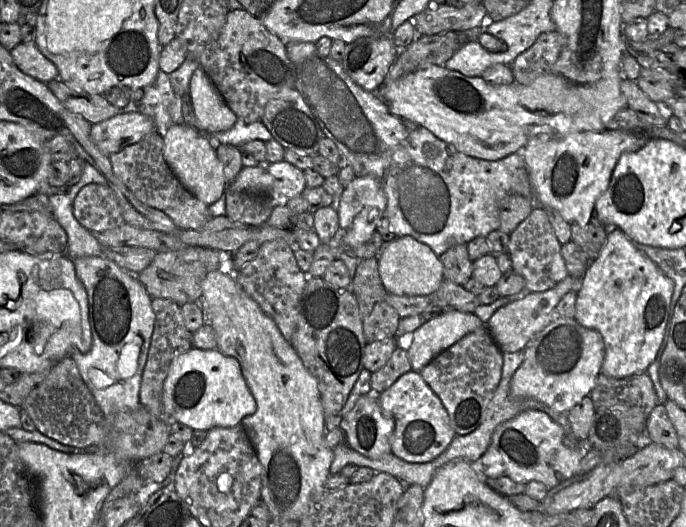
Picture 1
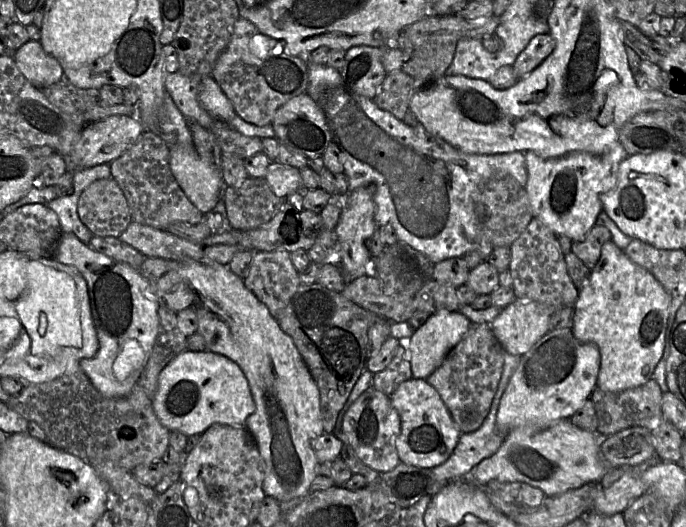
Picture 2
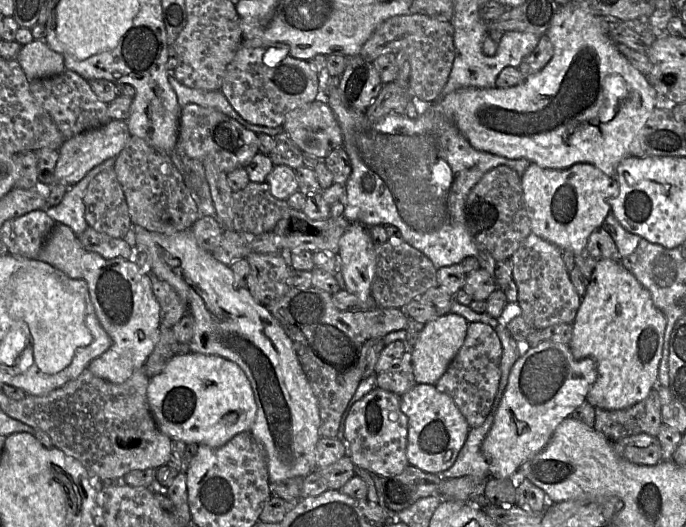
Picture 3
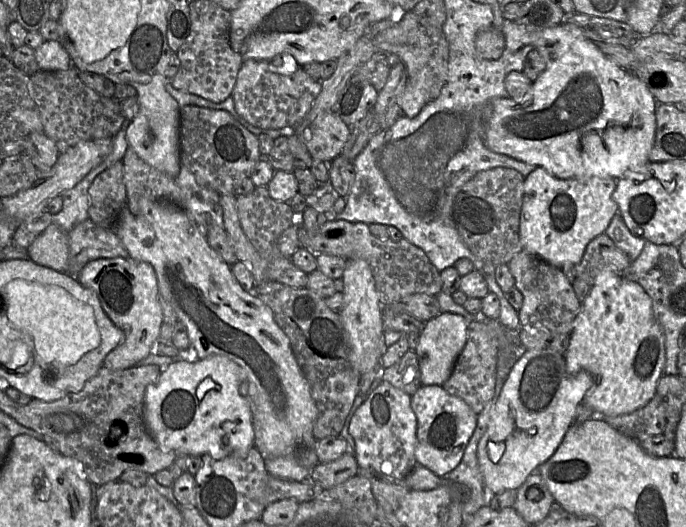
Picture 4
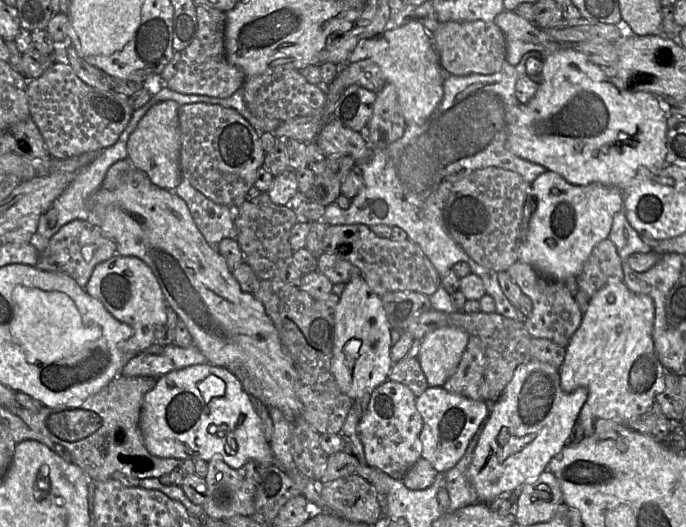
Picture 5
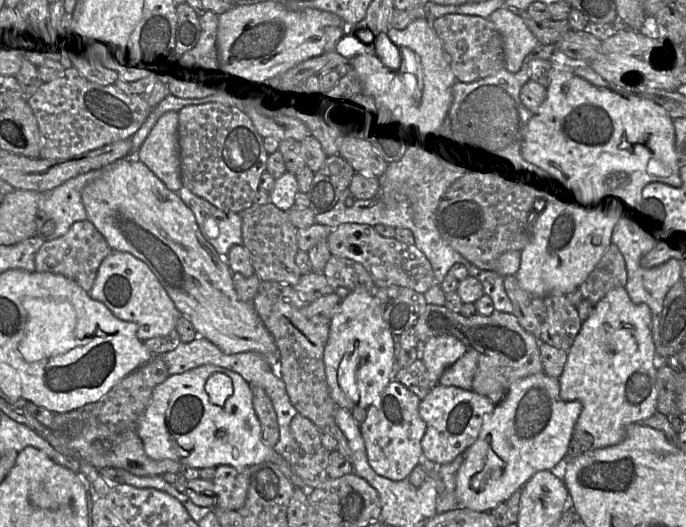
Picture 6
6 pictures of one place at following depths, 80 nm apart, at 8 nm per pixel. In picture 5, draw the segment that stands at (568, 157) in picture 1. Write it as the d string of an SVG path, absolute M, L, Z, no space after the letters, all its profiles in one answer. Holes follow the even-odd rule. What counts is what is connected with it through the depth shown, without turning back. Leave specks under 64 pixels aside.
M546 170L529 184L524 211L534 204L528 226L520 236L519 260L556 281L577 276L593 248L609 237L614 215L623 211L623 192L616 187L591 183L577 185Z

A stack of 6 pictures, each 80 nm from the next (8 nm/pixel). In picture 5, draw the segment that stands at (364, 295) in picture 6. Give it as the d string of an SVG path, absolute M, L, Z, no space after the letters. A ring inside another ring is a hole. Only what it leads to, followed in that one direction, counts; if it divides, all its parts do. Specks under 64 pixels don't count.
M360 275L345 284L340 302L334 311L334 345L331 372L338 388L356 400L388 380L391 360L391 328L381 298Z

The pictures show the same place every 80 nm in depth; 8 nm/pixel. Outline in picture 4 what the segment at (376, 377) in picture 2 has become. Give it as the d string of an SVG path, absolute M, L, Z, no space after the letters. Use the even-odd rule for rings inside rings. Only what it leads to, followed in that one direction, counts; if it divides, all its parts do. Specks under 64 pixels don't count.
M408 350L398 362L382 369L381 380L390 383L411 396L415 394L422 386L416 353Z

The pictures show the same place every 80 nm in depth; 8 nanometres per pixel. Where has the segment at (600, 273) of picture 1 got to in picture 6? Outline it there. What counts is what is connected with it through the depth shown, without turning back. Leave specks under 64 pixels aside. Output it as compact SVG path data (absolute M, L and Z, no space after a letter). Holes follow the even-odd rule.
M619 287L611 290L592 308L590 316L582 323L581 329L574 339L573 344L567 352L567 360L561 376L558 378L559 396L563 401L579 401L582 411L574 426L572 439L568 448L568 456L577 457L591 450L605 448L619 444L625 437L626 428L632 423L641 423L651 417L656 412L658 399L658 379L657 379L658 358L656 356L655 345L652 337L652 315L646 304L633 303L625 289Z

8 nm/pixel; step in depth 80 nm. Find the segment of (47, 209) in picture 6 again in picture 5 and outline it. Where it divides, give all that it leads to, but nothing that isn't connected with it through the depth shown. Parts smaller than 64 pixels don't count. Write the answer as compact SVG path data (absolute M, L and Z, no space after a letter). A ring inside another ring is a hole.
M148 103L142 108L135 110L129 124L121 133L116 143L102 150L90 165L78 171L77 176L75 177L71 185L52 204L52 207L54 207L58 211L58 219L56 224L59 224L60 227L63 227L73 220L89 219L89 200L91 198L91 195L101 187L107 171L113 164L120 160L128 159L127 142L129 136L136 129L139 121L147 113L148 110Z

